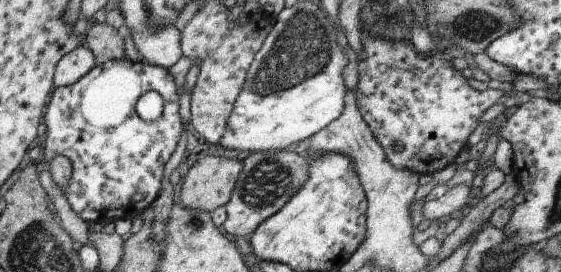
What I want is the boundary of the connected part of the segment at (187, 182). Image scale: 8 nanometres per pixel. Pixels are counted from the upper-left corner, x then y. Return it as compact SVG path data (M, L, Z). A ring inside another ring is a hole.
M215 156L199 159L186 174L179 203L183 208L208 213L225 206L242 166L236 159Z

